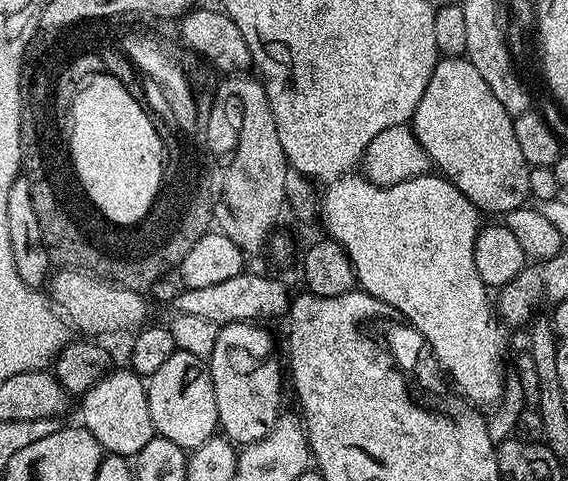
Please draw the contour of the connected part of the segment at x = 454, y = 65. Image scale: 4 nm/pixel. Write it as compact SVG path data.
M446 56L439 59L432 70L432 78L424 90L424 98L420 98L420 106L416 106L412 121L414 137L424 146L430 155L431 165L446 179L451 180L463 194L477 206L479 213L499 212L505 214L523 207L531 199L528 190L528 174L530 165L526 163L524 154L520 154L520 145L516 143L514 117L492 94L488 82L476 71L476 66L462 56Z

